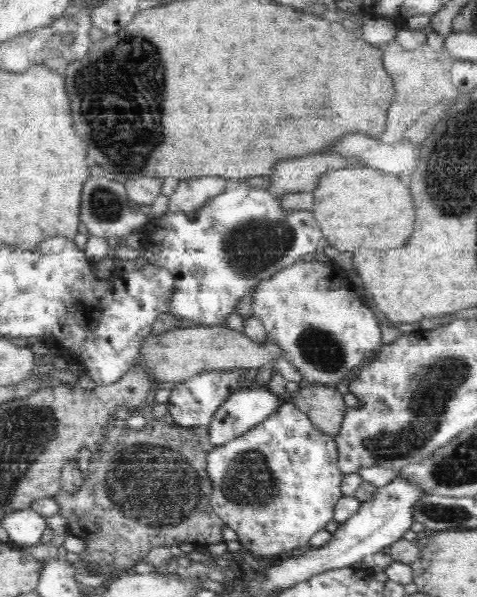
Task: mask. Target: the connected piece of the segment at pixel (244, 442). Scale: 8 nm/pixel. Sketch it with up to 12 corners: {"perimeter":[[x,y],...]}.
{"perimeter":[[285,398],[207,455],[213,511],[257,558],[344,497],[335,437]]}

